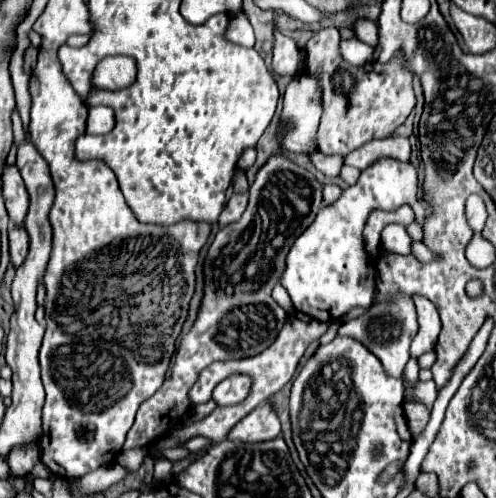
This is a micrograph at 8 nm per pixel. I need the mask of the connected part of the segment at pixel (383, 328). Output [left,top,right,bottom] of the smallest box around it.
[338,297,418,379]

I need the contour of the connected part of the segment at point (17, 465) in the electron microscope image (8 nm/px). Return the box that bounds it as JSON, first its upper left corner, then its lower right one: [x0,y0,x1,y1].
[8,445,41,477]

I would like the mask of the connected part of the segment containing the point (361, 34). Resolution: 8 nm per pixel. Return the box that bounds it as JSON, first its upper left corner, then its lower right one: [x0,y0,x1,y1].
[352,19,378,45]

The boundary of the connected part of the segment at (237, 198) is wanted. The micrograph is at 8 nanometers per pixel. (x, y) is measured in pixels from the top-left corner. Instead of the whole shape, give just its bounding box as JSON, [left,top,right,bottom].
[218,193,246,227]

